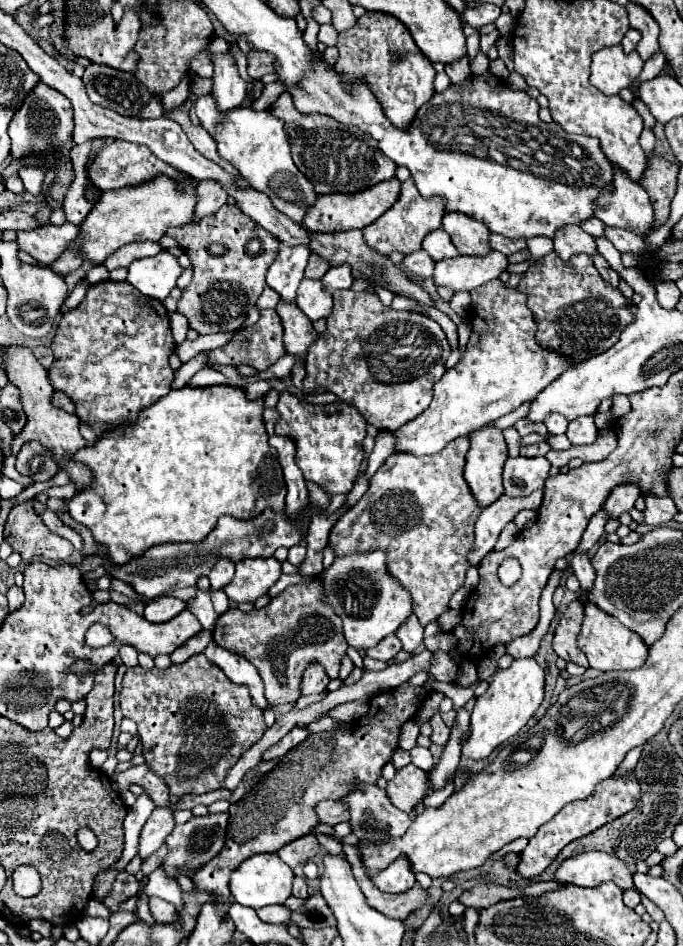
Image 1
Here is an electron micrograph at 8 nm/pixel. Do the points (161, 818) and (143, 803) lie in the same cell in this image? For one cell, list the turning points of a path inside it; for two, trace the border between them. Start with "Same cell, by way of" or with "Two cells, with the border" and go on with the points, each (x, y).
Two cells, with the border (139, 852), (138, 845), (140, 840), (140, 833), (142, 832), (142, 829), (144, 828), (146, 821), (150, 818), (152, 811), (156, 807)

